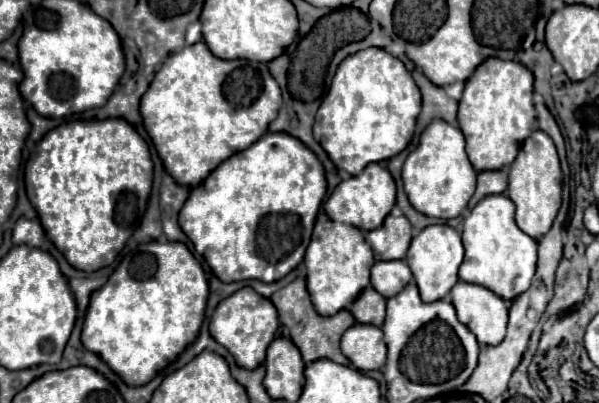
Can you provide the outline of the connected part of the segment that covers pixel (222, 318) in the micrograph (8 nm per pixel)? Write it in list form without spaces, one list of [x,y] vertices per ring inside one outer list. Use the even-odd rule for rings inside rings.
[[[249,286],[237,290],[229,298],[221,300],[217,304],[211,324],[209,324],[211,336],[219,344],[223,344],[233,354],[233,358],[237,358],[239,366],[245,366],[249,370],[253,370],[265,362],[265,350],[267,350],[269,342],[275,338],[277,328],[279,328],[279,320],[277,320],[277,310],[275,310],[273,302],[269,298],[263,298]]]

